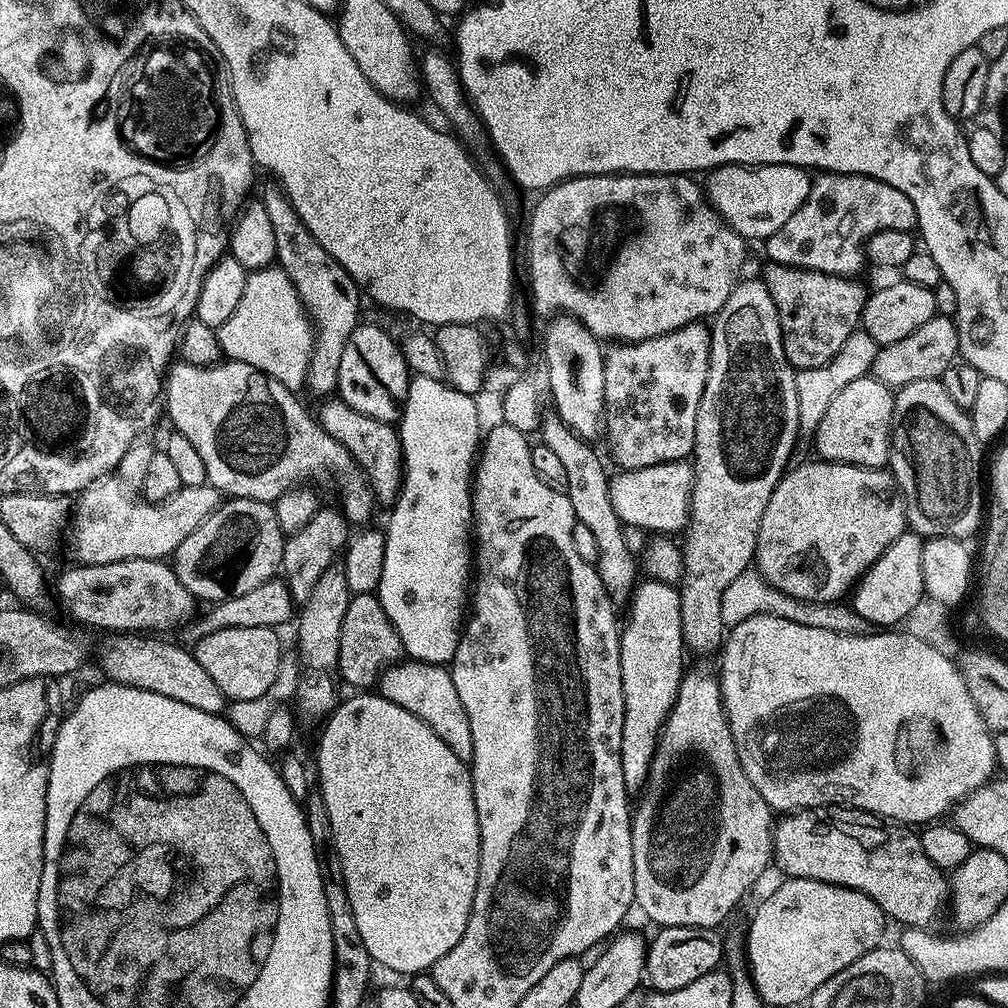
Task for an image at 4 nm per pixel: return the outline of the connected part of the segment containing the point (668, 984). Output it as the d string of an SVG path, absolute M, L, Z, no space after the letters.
M674 926L660 928L657 936L648 944L648 956L644 960L646 980L655 991L682 990L690 982L698 982L702 974L710 974L721 967L724 959L725 937L714 928Z

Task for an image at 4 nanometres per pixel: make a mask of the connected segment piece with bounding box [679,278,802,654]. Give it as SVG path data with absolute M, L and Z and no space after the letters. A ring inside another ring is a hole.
M741 279L730 298L710 324L712 345L702 402L698 402L696 447L692 477L692 511L682 541L684 584L679 585L682 610L682 634L685 649L696 652L721 651L726 639L722 622L722 594L738 574L749 571L756 558L756 539L762 526L762 514L774 494L774 486L789 467L788 459L796 448L796 435L801 435L798 410L797 369L786 358L780 311L763 279Z

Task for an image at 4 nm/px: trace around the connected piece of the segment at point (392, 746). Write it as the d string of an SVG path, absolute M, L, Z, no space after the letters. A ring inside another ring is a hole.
M352 694L349 700L341 699L336 707L328 713L323 721L324 729L320 732L320 745L316 748L316 768L314 764L314 772L320 775L320 785L318 791L321 798L326 802L326 814L330 814L330 826L334 834L334 846L338 850L338 858L342 858L342 874L346 874L346 894L350 894L350 906L354 909L354 922L358 925L358 931L362 934L362 943L365 944L366 950L370 954L370 958L380 967L389 968L392 972L410 972L409 974L427 973L434 966L434 962L438 962L438 958L442 958L442 954L450 954L450 950L454 950L454 946L458 946L458 938L462 938L462 934L466 930L466 922L470 918L470 910L474 906L474 894L478 886L478 866L480 865L480 831L478 830L478 810L474 806L474 790L472 789L472 774L469 765L465 761L458 758L458 754L454 754L454 750L450 750L450 746L446 746L446 742L442 742L442 738L438 738L438 734L434 734L434 730L430 730L430 726L426 726L426 722L422 722L414 714L410 714L410 710L402 710L402 706L398 706L394 702L390 702L386 697L379 694Z

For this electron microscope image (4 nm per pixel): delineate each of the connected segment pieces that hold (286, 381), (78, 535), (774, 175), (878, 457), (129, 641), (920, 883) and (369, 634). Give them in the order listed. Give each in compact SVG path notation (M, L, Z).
M269 266L249 273L238 307L217 329L217 336L227 359L246 362L292 391L305 385L315 329L283 268Z
M109 474L96 480L83 492L79 493L74 504L74 519L70 524L70 536L72 532L72 548L76 551L76 560L81 564L105 564L106 562L122 562L130 558L146 558L147 560L164 560L171 557L176 547L210 514L214 514L222 503L222 493L210 483L202 483L198 486L182 486L178 494L166 498L162 502L152 504L149 500L138 498L137 493L129 485L115 475Z
M727 164L707 173L706 195L712 209L745 241L763 242L782 226L806 202L813 177L796 164Z
M867 374L843 386L827 407L814 431L815 455L822 460L867 468L884 468L892 445L892 411L896 401L893 389Z
M124 634L112 638L100 652L100 668L104 671L103 679L114 684L125 684L138 690L150 690L162 694L162 698L174 698L174 702L183 702L213 714L225 711L226 698L210 679L210 674L202 670L198 658L187 647L179 643L171 644L168 640L151 640L148 634Z
M801 810L784 814L774 824L774 864L780 867L785 877L793 880L817 880L866 894L884 911L889 921L897 920L900 926L909 928L929 927L928 923L940 912L940 907L950 900L950 880L947 875L922 850L919 835L908 826L884 826L876 828L872 836L864 832L859 836L848 828L836 824L819 824L815 815Z
M357 592L346 606L346 614L342 617L342 634L338 638L338 676L341 681L353 684L353 689L368 690L377 683L380 674L393 664L401 663L405 655L402 642L398 638L398 630L386 618L386 610L382 610L379 595L371 592Z

